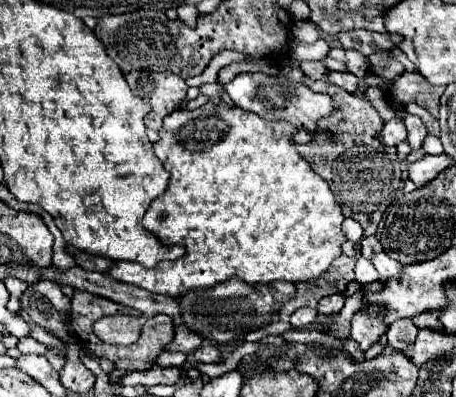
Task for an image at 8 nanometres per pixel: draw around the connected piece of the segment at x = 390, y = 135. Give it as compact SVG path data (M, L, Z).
M390 119L386 121L382 133L380 133L380 141L388 147L396 147L406 139L406 127L402 119Z

